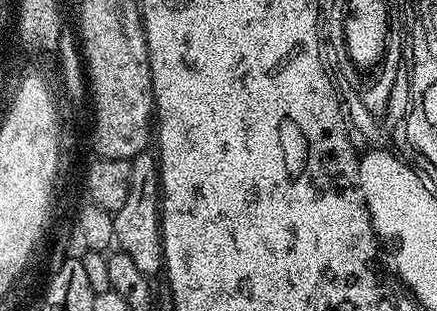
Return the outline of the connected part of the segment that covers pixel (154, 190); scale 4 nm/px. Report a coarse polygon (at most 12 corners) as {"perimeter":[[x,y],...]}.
{"perimeter":[[131,160],[114,214],[119,252],[156,279],[164,269],[158,161]]}

